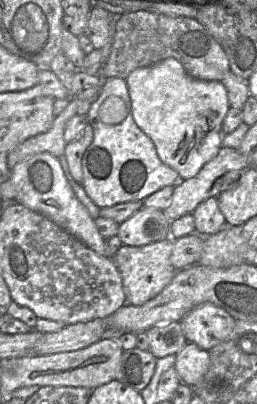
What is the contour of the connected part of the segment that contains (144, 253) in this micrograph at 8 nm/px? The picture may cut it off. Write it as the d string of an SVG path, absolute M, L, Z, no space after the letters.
M172 238L141 246L121 245L111 258L121 275L126 304L140 306L158 295L170 283L177 271L171 263L172 249Z

